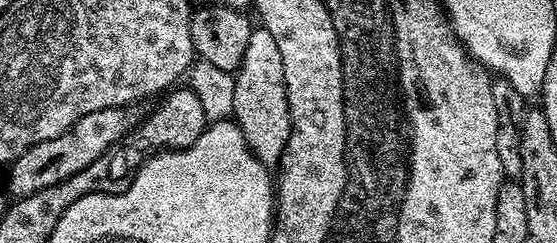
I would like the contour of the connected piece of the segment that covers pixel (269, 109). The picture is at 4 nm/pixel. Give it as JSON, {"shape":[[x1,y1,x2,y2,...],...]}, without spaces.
{"shape":[[261,28,251,29,242,63,234,74,232,104,233,121,237,122,248,148,262,161,263,166,277,167,290,134,290,109,286,100,280,48,276,48,276,39,272,37,272,32]]}

